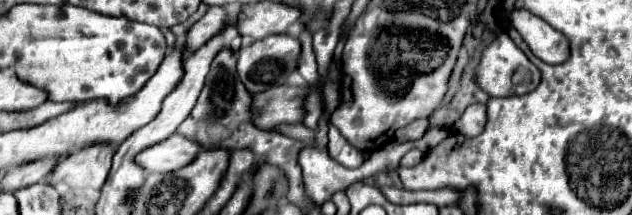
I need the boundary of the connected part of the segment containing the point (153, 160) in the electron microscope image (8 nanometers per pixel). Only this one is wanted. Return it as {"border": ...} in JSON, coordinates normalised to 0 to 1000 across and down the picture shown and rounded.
{"border":[[[277,619],[264,656],[220,712],[217,758],[236,805],[271,805],[302,758],[315,702],[315,665]]]}

